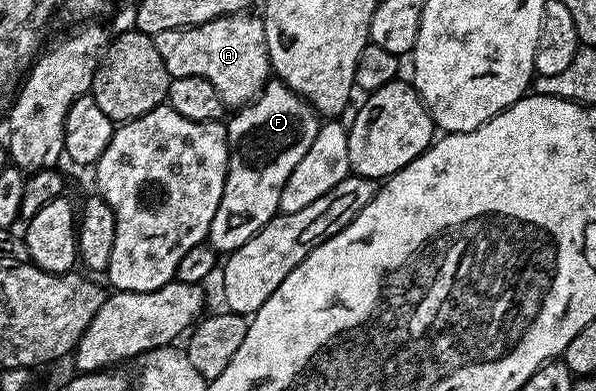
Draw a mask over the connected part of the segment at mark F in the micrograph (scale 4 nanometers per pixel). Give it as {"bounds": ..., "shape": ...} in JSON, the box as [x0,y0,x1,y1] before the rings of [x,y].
{"bounds":[208,81,321,253],"shape":[[[269,81],[264,90],[242,108],[235,112],[232,120],[227,120],[228,128],[228,172],[226,185],[222,189],[222,201],[218,201],[218,213],[214,213],[214,221],[210,221],[208,246],[218,253],[231,253],[250,237],[254,237],[280,210],[282,185],[286,185],[286,177],[294,173],[294,165],[302,161],[306,149],[314,145],[314,137],[318,137],[321,116],[312,110],[312,106],[298,93],[294,93],[282,82]]]}

